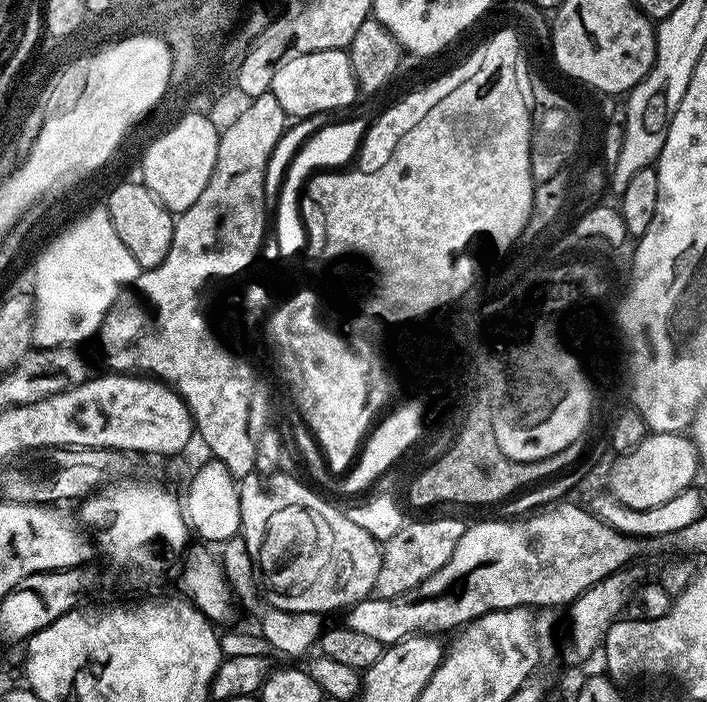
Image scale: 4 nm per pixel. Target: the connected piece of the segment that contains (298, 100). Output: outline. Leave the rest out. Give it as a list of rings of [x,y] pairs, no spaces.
[[[343,48],[298,54],[298,58],[282,62],[274,70],[270,91],[274,98],[278,98],[278,106],[282,106],[288,118],[316,118],[319,112],[348,108],[358,99],[355,74],[351,70],[348,52]]]

